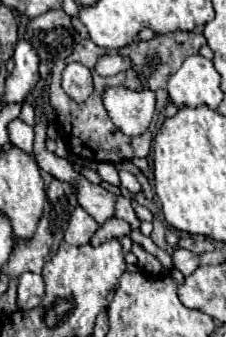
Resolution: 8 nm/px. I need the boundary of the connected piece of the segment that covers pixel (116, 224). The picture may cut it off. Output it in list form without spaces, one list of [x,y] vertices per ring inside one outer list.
[[[112,217],[112,219],[108,219],[106,223],[102,223],[100,225],[100,229],[94,233],[94,237],[92,237],[92,245],[94,247],[98,247],[100,243],[104,243],[104,241],[108,241],[108,239],[112,239],[112,237],[124,237],[124,235],[128,235],[130,233],[130,225],[126,223],[126,221],[122,221],[122,219],[116,219],[116,217]]]

